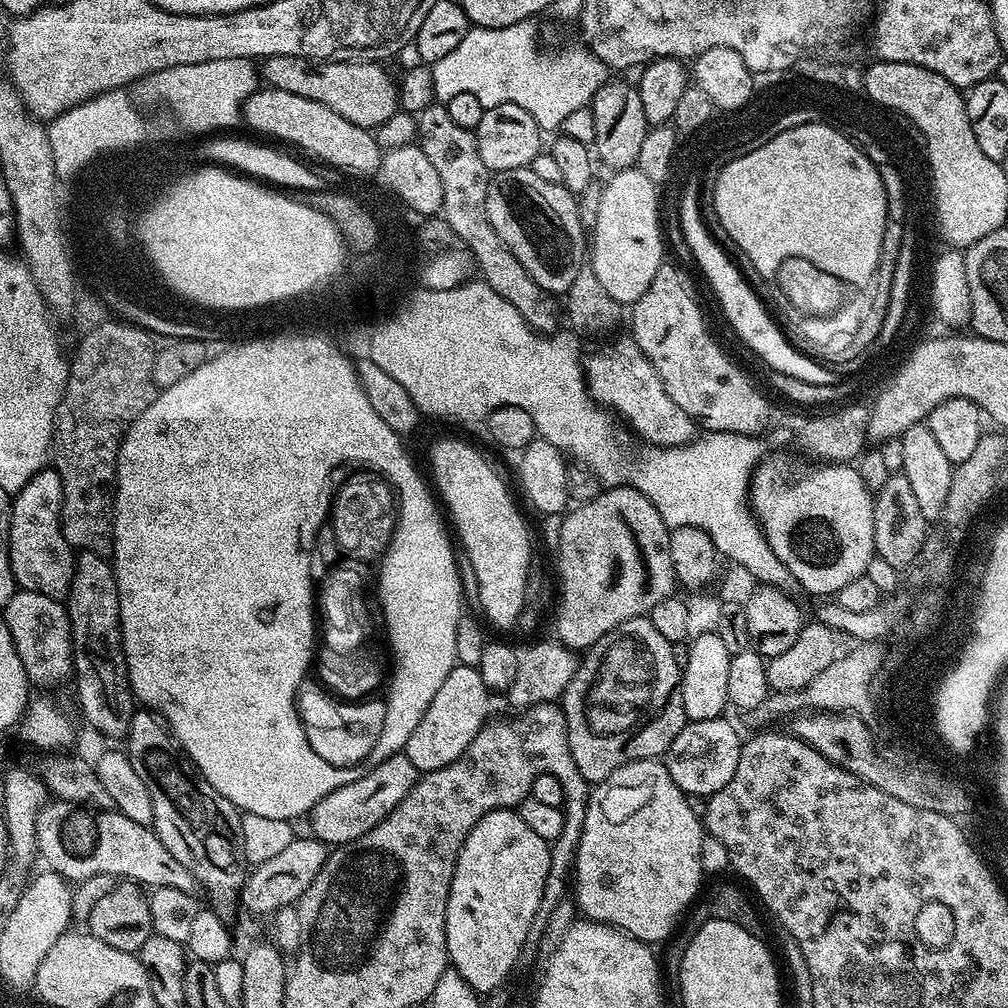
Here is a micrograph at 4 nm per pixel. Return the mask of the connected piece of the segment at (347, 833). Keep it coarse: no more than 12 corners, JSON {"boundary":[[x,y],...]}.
{"boundary":[[403,754],[313,806],[311,835],[343,846],[374,830],[418,779]]}

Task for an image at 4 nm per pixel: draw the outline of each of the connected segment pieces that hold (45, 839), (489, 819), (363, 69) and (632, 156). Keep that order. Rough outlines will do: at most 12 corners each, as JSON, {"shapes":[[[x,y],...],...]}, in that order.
{"shapes":[[[45,804],[36,851],[69,882],[197,887],[149,825]],[[499,808],[458,854],[451,967],[503,989],[541,911],[549,841]],[[375,60],[263,61],[267,87],[376,130],[398,84]],[[609,78],[592,96],[594,152],[633,167],[650,127],[639,87]]]}

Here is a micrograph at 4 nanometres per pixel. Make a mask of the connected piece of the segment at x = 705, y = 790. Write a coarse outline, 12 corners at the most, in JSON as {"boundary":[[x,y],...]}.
{"boundary":[[726,719],[685,723],[666,753],[685,794],[707,798],[738,770]]}

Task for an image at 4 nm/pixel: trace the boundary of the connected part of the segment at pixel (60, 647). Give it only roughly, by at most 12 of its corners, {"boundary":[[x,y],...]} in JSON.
{"boundary":[[17,590],[2,619],[33,685],[73,675],[61,601]]}

